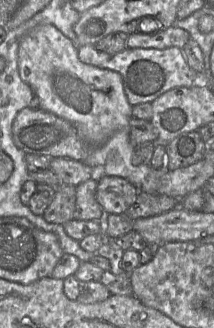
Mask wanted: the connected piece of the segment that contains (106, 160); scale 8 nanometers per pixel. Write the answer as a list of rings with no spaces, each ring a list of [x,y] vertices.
[[[52,24],[36,26],[19,43],[18,69],[21,79],[31,86],[40,99],[40,108],[71,122],[79,131],[84,142],[90,146],[90,153],[83,161],[96,171],[96,175],[117,176],[127,179],[140,192],[158,194],[163,170],[155,170],[150,164],[132,163],[135,145],[130,139],[132,105],[124,91],[122,77],[110,69],[83,63],[78,57],[78,45],[66,37]]]

